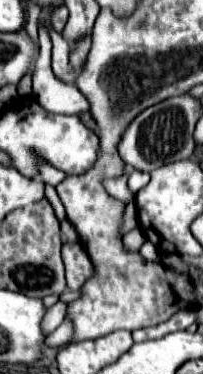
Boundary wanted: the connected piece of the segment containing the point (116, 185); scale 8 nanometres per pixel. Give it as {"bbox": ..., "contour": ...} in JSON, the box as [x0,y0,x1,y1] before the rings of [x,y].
{"bbox":[106,176,134,202],"contour":[[[124,176],[124,178],[120,178],[120,180],[118,180],[118,178],[108,180],[108,182],[106,182],[106,190],[108,190],[112,196],[120,198],[122,202],[132,202],[134,196],[132,196],[132,192],[130,192],[130,188],[128,188],[126,178],[128,178],[128,176]]]}

